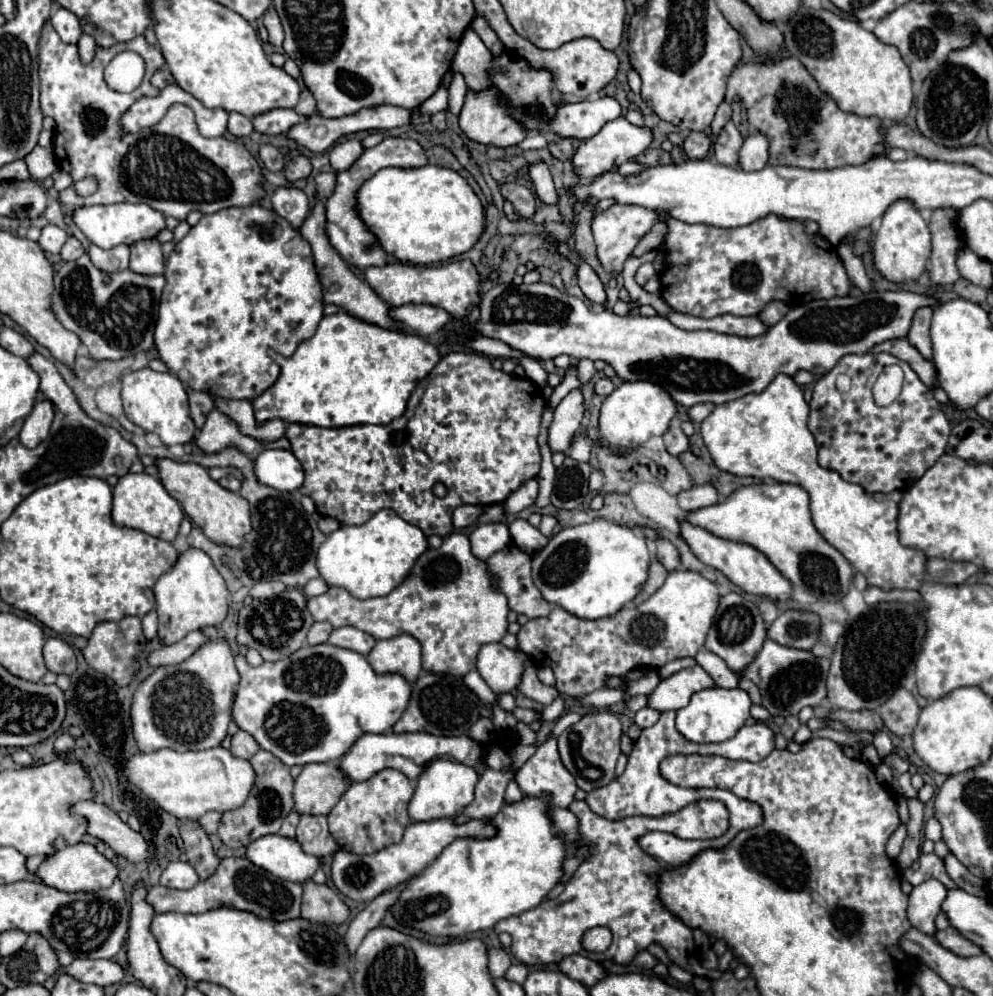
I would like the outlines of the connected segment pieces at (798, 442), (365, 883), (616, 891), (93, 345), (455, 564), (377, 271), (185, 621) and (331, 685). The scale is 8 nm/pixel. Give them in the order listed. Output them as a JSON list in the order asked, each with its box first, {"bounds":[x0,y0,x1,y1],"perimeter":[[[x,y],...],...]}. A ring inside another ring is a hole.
[{"bounds":[701,374,925,590],"perimeter":[[[779,374],[763,392],[745,394],[743,398],[715,406],[701,422],[701,436],[719,470],[761,480],[773,478],[807,490],[815,528],[867,578],[869,586],[917,590],[925,572],[925,554],[917,554],[917,550],[909,550],[897,542],[897,502],[901,500],[901,492],[865,494],[861,486],[845,482],[833,470],[821,470],[817,464],[817,444],[807,428],[807,416],[809,406],[803,400],[801,388],[791,376]]]},{"bounds":[331,818,497,902],"perimeter":[[[437,818],[429,822],[411,822],[405,828],[405,836],[399,844],[387,846],[385,850],[379,850],[369,856],[357,856],[347,850],[337,850],[333,856],[331,866],[331,878],[337,886],[337,890],[343,896],[349,896],[357,902],[367,902],[377,898],[379,894],[393,890],[395,886],[407,882],[415,874],[419,874],[429,862],[433,862],[445,846],[449,846],[457,838],[493,838],[497,834],[497,828],[491,820],[467,820],[463,824],[455,824],[455,818]]]},{"bounds":[495,800,729,980],"perimeter":[[[573,800],[569,810],[577,816],[579,820],[579,838],[577,842],[569,842],[565,840],[565,846],[571,848],[573,852],[579,848],[579,846],[587,846],[589,848],[589,856],[579,864],[579,868],[575,870],[573,878],[567,882],[565,890],[553,898],[553,900],[545,900],[541,902],[537,908],[531,908],[527,912],[521,912],[517,916],[511,916],[511,918],[505,918],[501,922],[495,924],[495,932],[501,934],[501,932],[507,932],[511,934],[513,942],[511,942],[511,952],[513,956],[523,962],[523,964],[529,964],[529,966],[539,966],[539,964],[551,964],[551,962],[559,962],[561,958],[569,956],[569,954],[581,954],[581,956],[587,956],[595,962],[605,962],[605,960],[611,960],[615,964],[631,964],[633,958],[641,952],[641,950],[647,950],[651,944],[659,944],[667,956],[673,960],[673,964],[677,964],[679,968],[695,974],[695,976],[703,976],[703,978],[709,978],[709,980],[717,980],[719,978],[719,970],[705,970],[701,964],[699,964],[699,958],[697,958],[697,952],[695,952],[695,942],[693,942],[693,932],[681,924],[671,912],[667,912],[663,908],[663,904],[659,902],[657,898],[657,878],[659,874],[665,870],[663,864],[659,864],[655,858],[651,858],[649,854],[645,854],[639,846],[637,846],[637,838],[651,832],[651,830],[661,830],[661,832],[669,832],[669,834],[675,834],[677,838],[685,838],[685,840],[707,840],[707,838],[719,838],[727,832],[729,828],[729,812],[725,808],[723,802],[719,800],[699,800],[699,802],[693,802],[673,814],[663,814],[663,816],[631,816],[631,818],[623,818],[623,820],[607,820],[607,818],[601,818],[597,814],[593,814],[589,810],[589,806],[585,806],[585,802],[579,802],[579,800]],[[595,926],[605,926],[611,930],[613,934],[613,942],[609,946],[609,950],[605,950],[603,954],[593,954],[593,952],[587,952],[583,950],[581,946],[581,938],[583,934],[589,930],[589,928],[595,928]]]},{"bounds":[51,256,165,360],"perimeter":[[[89,256],[73,262],[63,262],[53,278],[55,290],[51,294],[51,310],[57,320],[87,346],[93,360],[119,360],[151,350],[155,340],[155,316],[159,308],[165,278],[143,276],[131,270],[107,274],[97,270]]]},{"bounds":[307,532,509,676],"perimeter":[[[459,532],[449,534],[443,540],[441,548],[427,548],[421,554],[421,560],[417,562],[415,570],[399,586],[395,586],[391,594],[381,598],[359,600],[359,598],[353,598],[347,590],[329,588],[325,594],[309,598],[307,608],[317,622],[327,620],[333,628],[355,626],[377,640],[393,638],[399,634],[411,634],[423,646],[423,668],[435,674],[451,674],[451,676],[465,676],[469,670],[473,670],[477,650],[483,644],[501,642],[501,638],[507,632],[507,614],[509,614],[507,598],[501,592],[491,588],[491,578],[485,562],[473,556],[469,538]]]},{"bounds":[365,260,479,318],"perimeter":[[[457,260],[441,266],[415,266],[395,262],[383,268],[367,268],[365,280],[379,298],[395,308],[403,304],[431,304],[445,308],[453,318],[465,318],[471,308],[479,304],[479,272],[471,260]]]},{"bounds":[153,548,229,644],"perimeter":[[[187,548],[179,554],[173,568],[155,582],[153,594],[159,614],[159,638],[163,644],[179,642],[185,634],[201,630],[203,626],[217,626],[225,620],[229,610],[229,590],[225,580],[213,566],[211,558],[199,548]]]},{"bounds":[231,644,411,766],"perimeter":[[[305,644],[289,658],[277,662],[263,662],[261,666],[249,666],[245,656],[241,654],[235,658],[235,662],[241,682],[237,688],[231,716],[237,722],[237,726],[249,732],[263,750],[271,752],[287,766],[305,766],[311,762],[339,760],[359,736],[367,732],[389,732],[393,728],[393,722],[401,718],[409,702],[411,688],[409,682],[405,682],[405,678],[401,678],[399,674],[377,676],[365,656],[331,644]]]}]

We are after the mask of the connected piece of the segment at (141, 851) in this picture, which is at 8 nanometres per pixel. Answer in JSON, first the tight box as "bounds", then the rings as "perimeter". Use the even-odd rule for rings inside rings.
{"bounds":[71,800,149,862],"perimeter":[[[79,800],[71,806],[73,814],[87,818],[87,834],[103,840],[115,854],[131,860],[143,862],[149,858],[149,844],[139,832],[133,832],[111,808],[95,800]]]}

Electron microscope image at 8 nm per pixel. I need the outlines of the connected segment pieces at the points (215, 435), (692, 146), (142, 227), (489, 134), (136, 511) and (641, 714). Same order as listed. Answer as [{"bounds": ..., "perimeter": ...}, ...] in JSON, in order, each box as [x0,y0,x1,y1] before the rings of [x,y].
[{"bounds":[195,408,291,454],"perimeter":[[[213,408],[207,414],[207,420],[205,420],[203,428],[199,430],[199,436],[195,438],[195,444],[203,452],[219,452],[227,446],[237,446],[245,454],[251,454],[257,448],[271,448],[271,446],[281,448],[281,450],[291,450],[291,444],[287,438],[281,438],[273,444],[265,444],[265,442],[257,442],[255,438],[243,436],[239,432],[239,426],[229,416],[219,412],[217,408]]]},{"bounds":[683,132,711,160],"perimeter":[[[691,132],[691,134],[687,136],[683,148],[685,148],[685,152],[687,152],[689,158],[701,160],[701,158],[707,156],[707,152],[709,152],[709,148],[711,148],[711,140],[709,140],[709,136],[707,136],[705,132],[701,132],[701,134],[693,134],[693,132]]]},{"bounds":[73,204,165,248],"perimeter":[[[107,204],[107,206],[83,206],[75,210],[73,222],[77,228],[87,236],[91,244],[97,244],[99,248],[113,248],[117,244],[131,246],[137,240],[155,238],[165,228],[165,216],[157,214],[157,210],[145,206],[145,204]]]},{"bounds":[459,86,527,148],"perimeter":[[[489,86],[487,90],[481,90],[481,92],[467,90],[465,104],[463,104],[461,114],[459,114],[459,126],[475,142],[481,142],[481,144],[487,144],[487,146],[501,146],[501,148],[515,146],[525,138],[527,128],[521,126],[511,116],[511,112],[505,108],[505,104],[499,102],[499,96],[501,96],[501,92],[499,92],[497,86]]]},{"bounds":[111,474,183,540],"perimeter":[[[125,474],[119,478],[117,486],[113,488],[113,508],[111,508],[111,518],[117,526],[125,528],[135,528],[141,530],[149,536],[161,538],[161,540],[175,540],[179,532],[179,524],[183,520],[183,508],[175,498],[171,498],[161,484],[159,478],[149,476],[149,474]]]},{"bounds":[635,708,659,728],"perimeter":[[[641,708],[637,714],[635,714],[635,724],[637,726],[641,726],[641,728],[649,728],[649,726],[653,726],[655,722],[657,722],[657,718],[659,718],[659,712],[657,710],[653,710],[653,708]]]}]

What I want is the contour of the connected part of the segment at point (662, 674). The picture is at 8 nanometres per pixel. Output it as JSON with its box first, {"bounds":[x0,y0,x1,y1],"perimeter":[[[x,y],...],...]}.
{"bounds":[657,658,695,680],"perimeter":[[[679,658],[679,660],[673,660],[673,662],[665,664],[665,666],[659,668],[657,672],[659,672],[659,678],[665,680],[665,678],[669,678],[669,676],[673,676],[673,674],[677,674],[677,672],[681,672],[681,670],[685,670],[685,668],[689,668],[689,666],[693,666],[693,664],[695,664],[693,658]]]}

